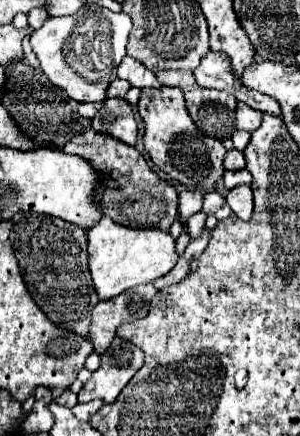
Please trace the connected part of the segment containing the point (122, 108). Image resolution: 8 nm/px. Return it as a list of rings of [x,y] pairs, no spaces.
[[[113,97],[103,101],[101,111],[91,119],[91,127],[127,145],[135,145],[137,123],[135,123],[131,105],[125,99]]]

